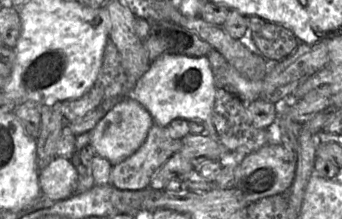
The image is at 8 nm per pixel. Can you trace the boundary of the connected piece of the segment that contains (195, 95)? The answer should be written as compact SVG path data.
M168 54L168 55L163 55L157 58L156 60L150 62L148 69L143 74L143 77L139 80L136 87L132 90L132 96L127 96L127 97L133 97L136 101L138 101L151 114L155 123L164 127L168 127L168 125L175 119L183 118L190 121L195 118L199 118L203 120L207 120L208 118L210 118L214 106L216 91L217 91L217 81L207 56L187 56L187 55Z

